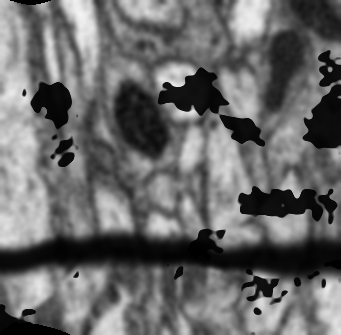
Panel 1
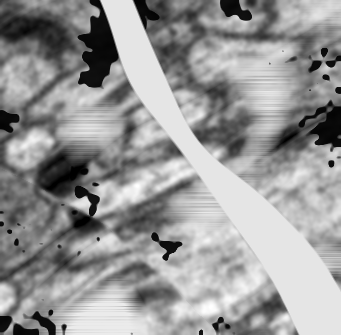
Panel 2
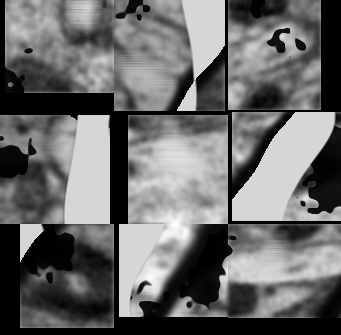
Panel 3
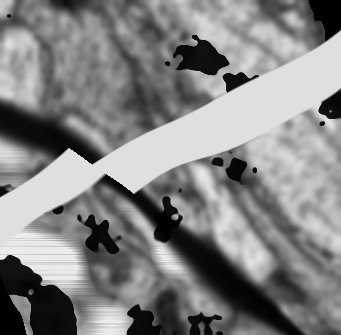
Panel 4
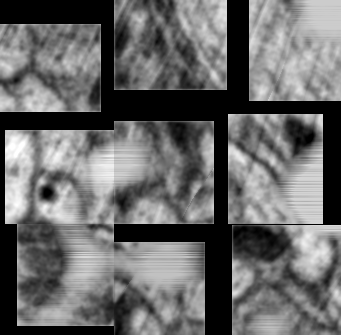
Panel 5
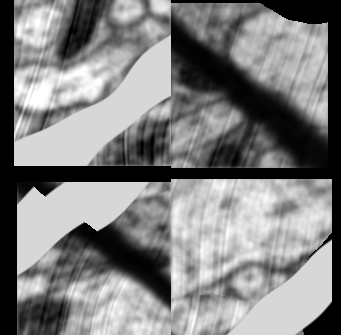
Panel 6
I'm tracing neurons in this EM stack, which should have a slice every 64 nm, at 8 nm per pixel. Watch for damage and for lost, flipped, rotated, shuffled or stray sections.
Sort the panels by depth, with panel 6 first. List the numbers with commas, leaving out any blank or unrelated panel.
6, 3, 5, 2, 4, 1

